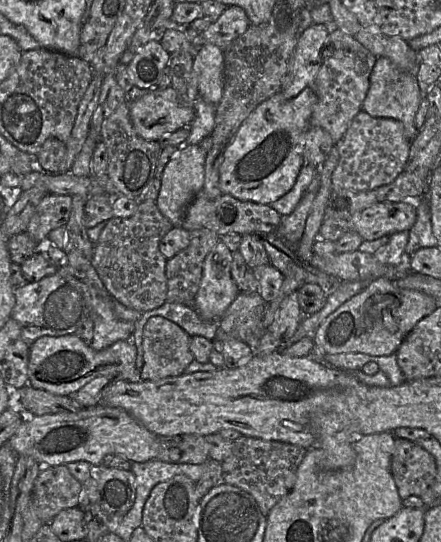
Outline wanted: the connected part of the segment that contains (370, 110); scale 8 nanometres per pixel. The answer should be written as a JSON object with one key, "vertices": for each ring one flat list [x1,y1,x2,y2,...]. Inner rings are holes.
{"vertices":[[379,57,370,76,370,86,362,109,373,117,390,118,401,122,406,137,413,141,418,135,415,118,422,101,417,76,399,69,388,58]]}

